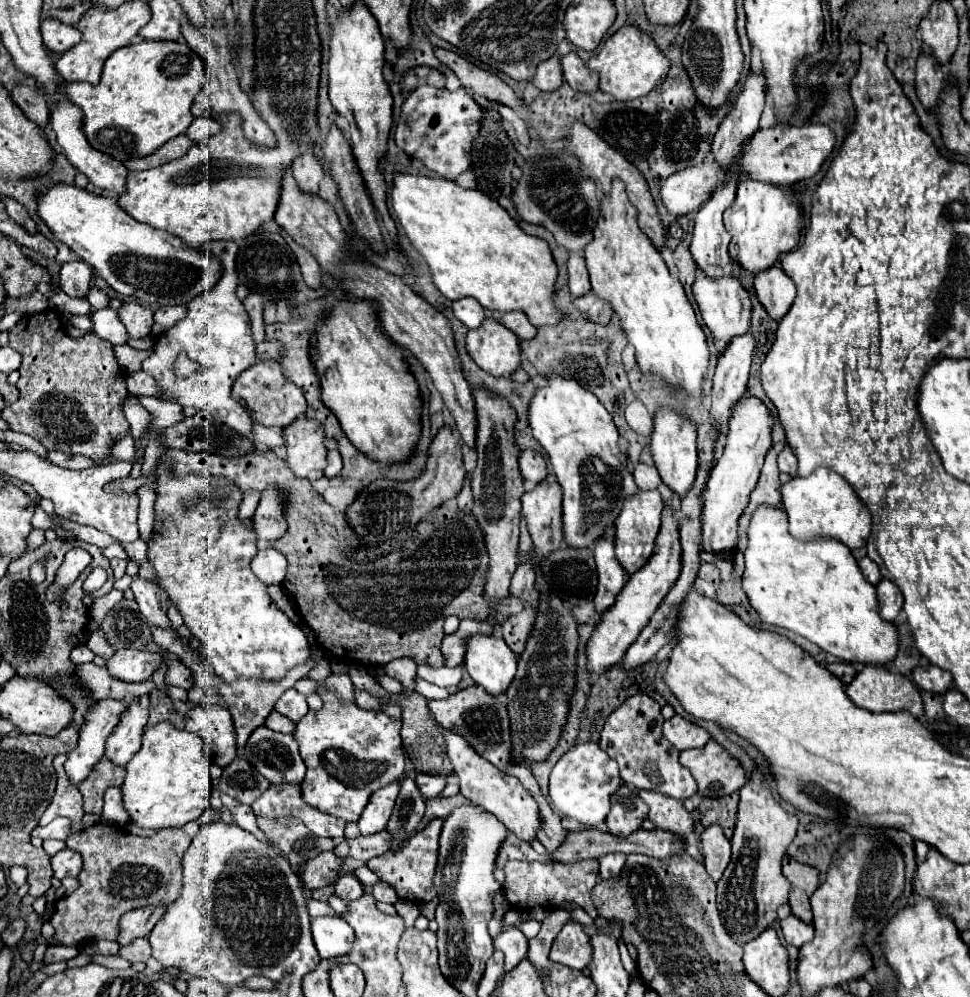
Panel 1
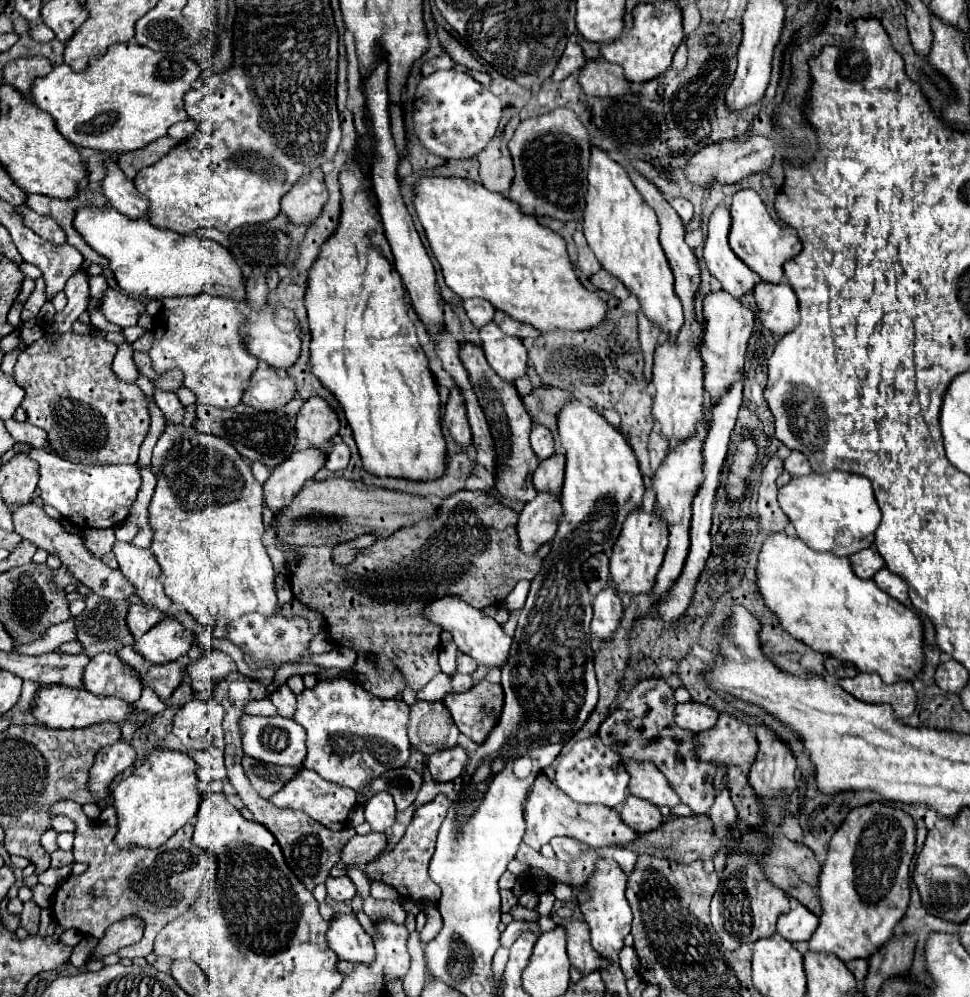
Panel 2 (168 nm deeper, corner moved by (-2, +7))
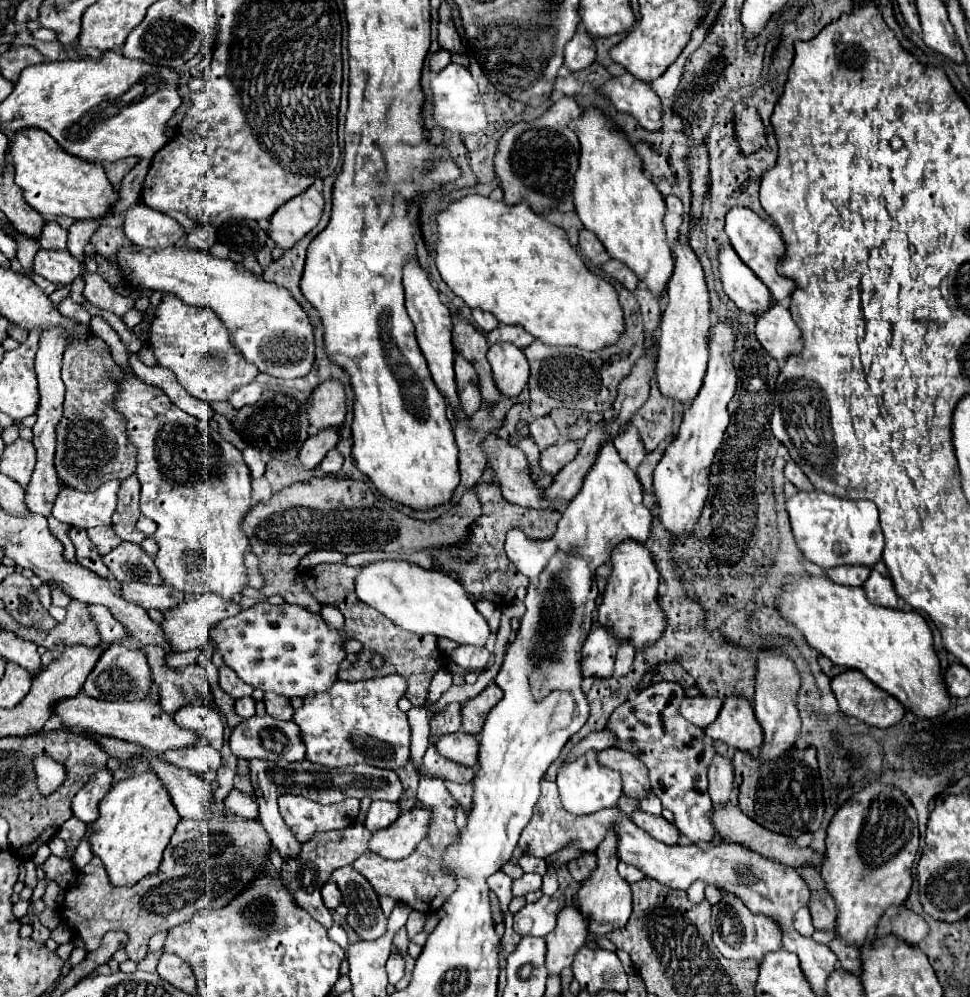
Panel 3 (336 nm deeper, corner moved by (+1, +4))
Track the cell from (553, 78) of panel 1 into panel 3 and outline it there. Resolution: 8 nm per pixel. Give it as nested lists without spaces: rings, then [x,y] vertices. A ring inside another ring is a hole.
[[[579,31],[567,45],[565,45],[565,69],[567,71],[581,71],[595,61],[595,45],[593,39]]]

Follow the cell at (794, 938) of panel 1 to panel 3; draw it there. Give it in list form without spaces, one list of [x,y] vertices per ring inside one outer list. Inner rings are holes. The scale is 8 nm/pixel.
[[[801,907],[795,915],[795,929],[803,935],[803,937],[811,937],[815,933],[815,927],[811,923],[811,915],[809,915],[809,909],[807,907]]]

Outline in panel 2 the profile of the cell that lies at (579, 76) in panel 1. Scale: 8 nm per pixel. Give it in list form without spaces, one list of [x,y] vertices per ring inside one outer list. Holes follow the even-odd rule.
[[[604,58],[586,62],[586,66],[580,70],[578,82],[588,96],[606,98],[606,96],[638,94],[636,90],[632,90],[632,84],[622,76],[622,68],[606,62]]]

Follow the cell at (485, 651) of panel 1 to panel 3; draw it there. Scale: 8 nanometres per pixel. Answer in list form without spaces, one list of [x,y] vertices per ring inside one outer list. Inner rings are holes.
[[[407,561],[367,563],[355,581],[355,591],[363,603],[375,607],[395,625],[411,633],[431,633],[437,637],[447,637],[457,645],[471,647],[485,647],[491,635],[485,617],[475,609],[465,589],[453,577],[421,569],[419,565]]]

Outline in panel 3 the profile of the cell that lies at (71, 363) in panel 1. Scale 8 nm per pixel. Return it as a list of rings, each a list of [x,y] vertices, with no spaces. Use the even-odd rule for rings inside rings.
[[[93,335],[89,343],[67,345],[61,367],[67,391],[63,417],[57,423],[55,467],[59,479],[79,491],[93,491],[107,479],[121,477],[123,481],[135,473],[137,467],[137,449],[133,443],[129,443],[125,419],[113,411],[113,395],[117,395],[117,383],[113,383],[113,379],[105,379],[105,371],[113,371],[113,375],[117,375],[117,363],[111,357],[109,345],[101,337]]]

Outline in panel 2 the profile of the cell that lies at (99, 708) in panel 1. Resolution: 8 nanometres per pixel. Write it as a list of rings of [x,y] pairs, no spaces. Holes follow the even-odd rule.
[[[100,652],[84,670],[84,688],[92,694],[116,696],[134,704],[144,686],[134,668],[126,666],[116,654]]]

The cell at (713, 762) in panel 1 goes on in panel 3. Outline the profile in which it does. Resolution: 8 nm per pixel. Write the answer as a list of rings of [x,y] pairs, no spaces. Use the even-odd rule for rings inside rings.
[[[727,699],[719,717],[705,729],[705,733],[727,747],[749,751],[749,755],[755,755],[763,743],[761,727],[747,699]]]

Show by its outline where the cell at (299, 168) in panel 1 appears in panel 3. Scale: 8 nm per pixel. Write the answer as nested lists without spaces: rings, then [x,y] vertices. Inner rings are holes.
[[[311,185],[301,195],[283,203],[271,217],[267,235],[281,249],[291,249],[303,239],[321,219],[323,195]]]

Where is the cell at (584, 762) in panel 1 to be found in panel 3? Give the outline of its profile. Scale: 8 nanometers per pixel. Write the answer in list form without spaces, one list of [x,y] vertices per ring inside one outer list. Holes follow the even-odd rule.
[[[587,751],[585,755],[577,757],[571,763],[565,763],[557,773],[557,787],[563,807],[573,815],[587,815],[605,807],[615,807],[619,797],[623,795],[623,783],[621,775],[609,767],[601,767],[597,763],[597,751]]]

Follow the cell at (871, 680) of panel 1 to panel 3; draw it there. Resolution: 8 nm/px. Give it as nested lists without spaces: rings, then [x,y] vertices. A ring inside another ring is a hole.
[[[845,671],[841,675],[837,675],[835,679],[831,679],[831,689],[837,697],[837,703],[839,703],[839,709],[843,715],[849,715],[849,717],[855,717],[867,725],[875,725],[875,727],[891,727],[895,723],[899,723],[905,715],[905,707],[895,699],[891,697],[889,693],[885,693],[883,689],[877,689],[861,671]]]

